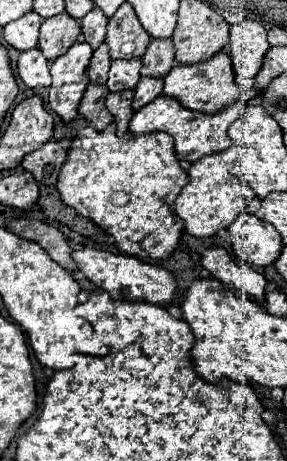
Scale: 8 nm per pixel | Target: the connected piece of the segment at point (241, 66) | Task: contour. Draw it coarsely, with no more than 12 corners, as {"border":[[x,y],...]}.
{"border":[[261,23],[231,25],[229,55],[239,85],[255,79],[271,45]]}

